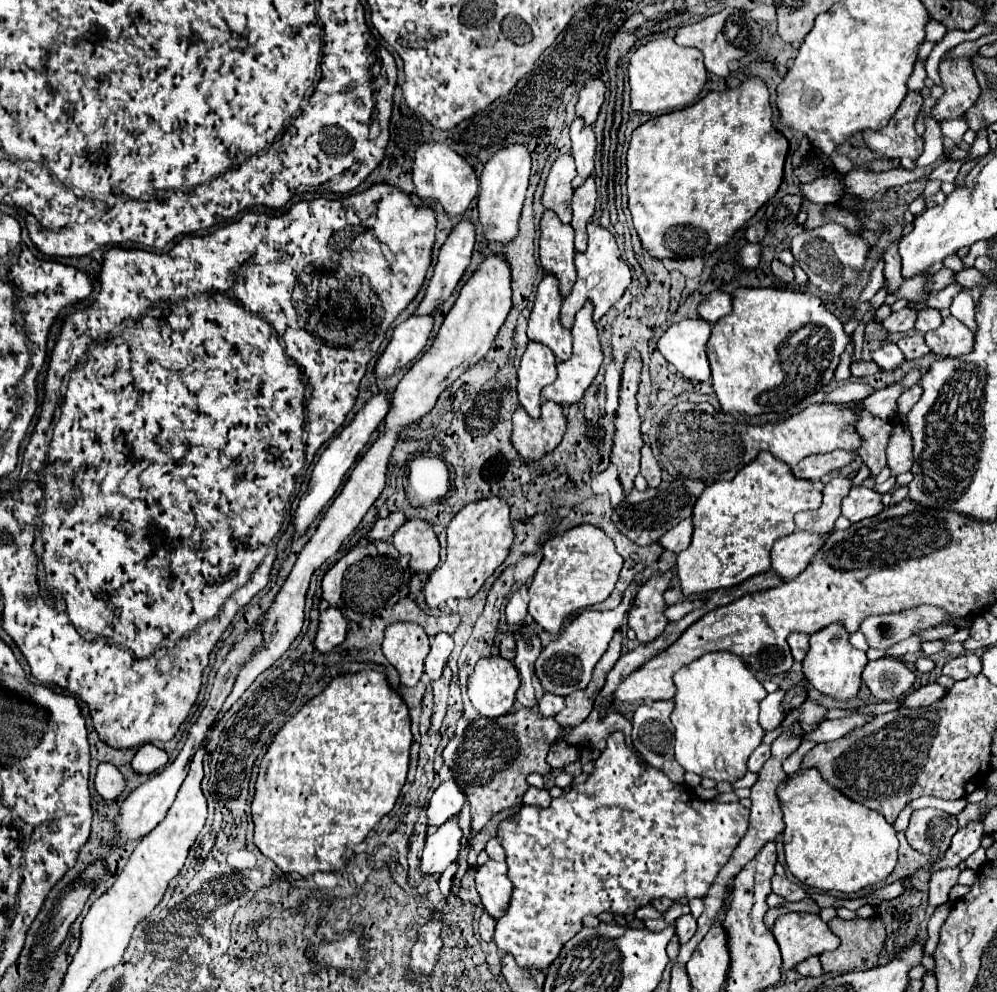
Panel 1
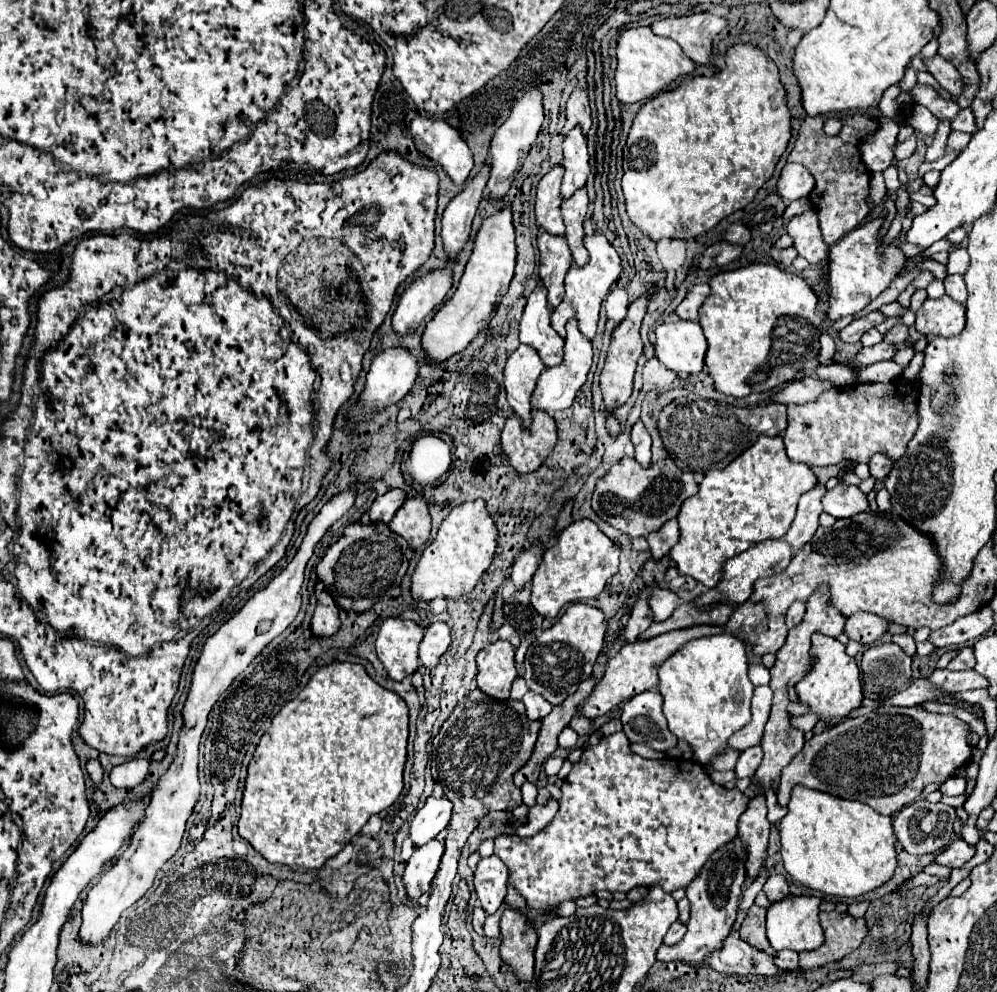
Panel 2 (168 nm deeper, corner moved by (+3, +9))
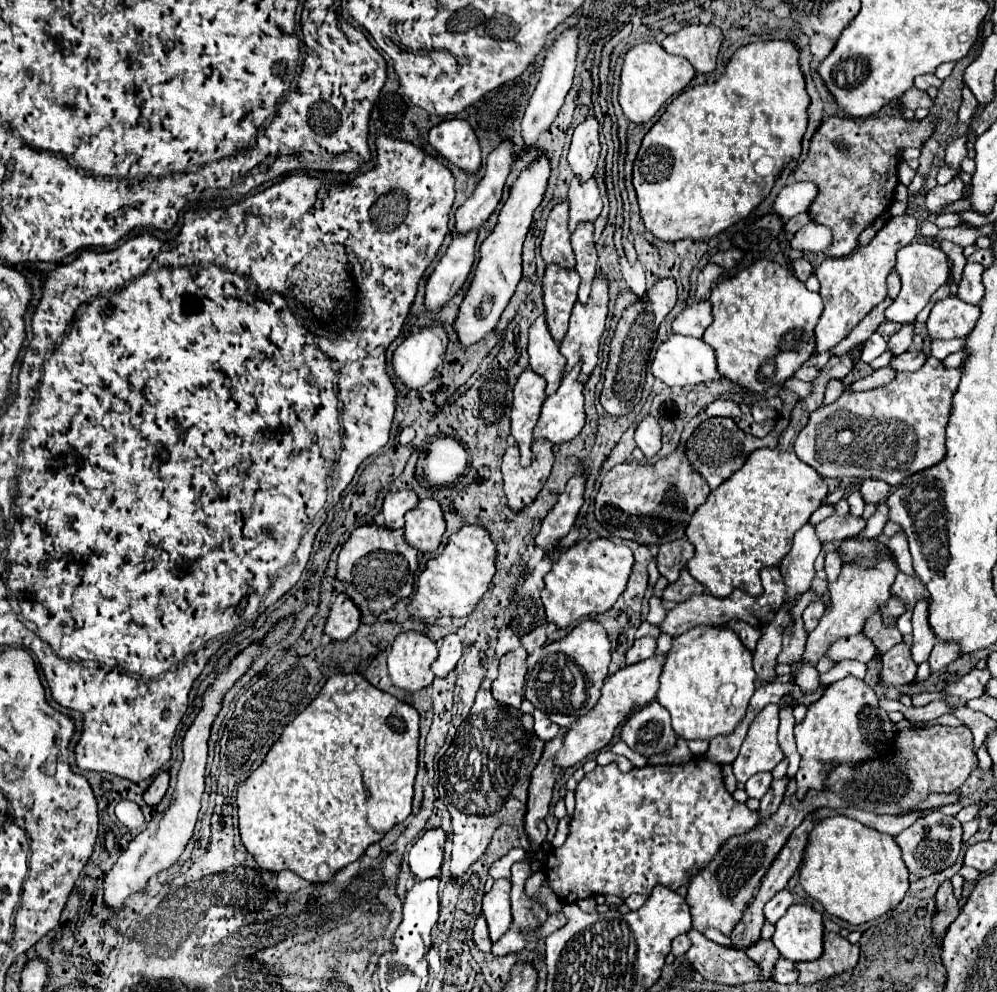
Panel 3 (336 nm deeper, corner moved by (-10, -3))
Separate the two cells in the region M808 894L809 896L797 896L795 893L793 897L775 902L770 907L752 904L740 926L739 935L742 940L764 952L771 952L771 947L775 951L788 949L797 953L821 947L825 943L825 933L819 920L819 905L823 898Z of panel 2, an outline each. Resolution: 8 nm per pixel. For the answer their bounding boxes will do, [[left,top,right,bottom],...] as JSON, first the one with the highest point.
[[766,893,825,953],[739,904,772,952]]

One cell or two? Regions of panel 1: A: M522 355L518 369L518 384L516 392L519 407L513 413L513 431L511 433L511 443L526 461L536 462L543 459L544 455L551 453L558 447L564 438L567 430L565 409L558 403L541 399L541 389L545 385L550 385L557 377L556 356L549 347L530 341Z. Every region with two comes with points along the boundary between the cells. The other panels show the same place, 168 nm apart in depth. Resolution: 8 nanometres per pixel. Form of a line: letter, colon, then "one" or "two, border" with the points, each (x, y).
A: two, border (543, 400), (540, 404), (540, 413), (536, 418), (530, 416), (519, 406)

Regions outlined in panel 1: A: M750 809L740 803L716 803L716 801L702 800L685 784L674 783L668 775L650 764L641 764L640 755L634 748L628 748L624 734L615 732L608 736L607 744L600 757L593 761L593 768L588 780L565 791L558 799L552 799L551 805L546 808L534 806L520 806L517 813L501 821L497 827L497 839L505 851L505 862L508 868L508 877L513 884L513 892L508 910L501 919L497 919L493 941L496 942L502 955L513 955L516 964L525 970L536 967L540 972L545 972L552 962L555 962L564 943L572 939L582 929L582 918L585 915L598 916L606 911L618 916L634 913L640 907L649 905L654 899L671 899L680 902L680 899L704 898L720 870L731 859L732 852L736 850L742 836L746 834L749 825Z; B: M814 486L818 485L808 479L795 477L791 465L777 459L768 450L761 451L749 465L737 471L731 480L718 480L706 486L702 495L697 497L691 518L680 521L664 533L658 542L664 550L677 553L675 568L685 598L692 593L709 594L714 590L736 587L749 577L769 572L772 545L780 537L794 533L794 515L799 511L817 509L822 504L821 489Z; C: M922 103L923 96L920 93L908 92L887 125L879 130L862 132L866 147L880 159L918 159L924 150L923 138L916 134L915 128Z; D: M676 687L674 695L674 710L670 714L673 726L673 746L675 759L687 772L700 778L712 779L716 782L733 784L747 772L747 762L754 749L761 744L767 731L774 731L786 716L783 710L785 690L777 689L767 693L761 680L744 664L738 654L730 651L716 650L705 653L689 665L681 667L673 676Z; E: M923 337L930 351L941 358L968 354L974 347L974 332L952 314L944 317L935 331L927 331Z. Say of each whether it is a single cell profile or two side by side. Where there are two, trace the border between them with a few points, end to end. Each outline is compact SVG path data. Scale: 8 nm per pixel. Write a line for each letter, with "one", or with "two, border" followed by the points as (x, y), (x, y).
A: one
B: two, border (691, 518), (692, 531), (689, 544), (677, 554)
C: one
D: two, border (769, 693), (758, 706), (758, 723), (765, 731)
E: one

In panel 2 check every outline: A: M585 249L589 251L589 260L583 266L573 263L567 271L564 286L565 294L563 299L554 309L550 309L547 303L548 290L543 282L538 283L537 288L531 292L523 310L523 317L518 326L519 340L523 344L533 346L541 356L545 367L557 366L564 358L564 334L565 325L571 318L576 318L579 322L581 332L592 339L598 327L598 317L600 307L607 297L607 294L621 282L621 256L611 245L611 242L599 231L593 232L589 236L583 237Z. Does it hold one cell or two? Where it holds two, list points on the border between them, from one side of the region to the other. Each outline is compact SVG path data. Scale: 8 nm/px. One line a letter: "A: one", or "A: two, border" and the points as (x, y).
A: two, border (552, 309), (549, 318), (550, 325), (563, 337)

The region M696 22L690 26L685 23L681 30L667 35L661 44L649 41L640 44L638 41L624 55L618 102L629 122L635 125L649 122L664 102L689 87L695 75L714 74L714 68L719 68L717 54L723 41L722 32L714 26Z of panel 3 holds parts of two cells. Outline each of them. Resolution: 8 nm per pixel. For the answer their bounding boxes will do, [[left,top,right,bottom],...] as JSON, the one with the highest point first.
[[661,21,723,74],[618,41,698,125]]

